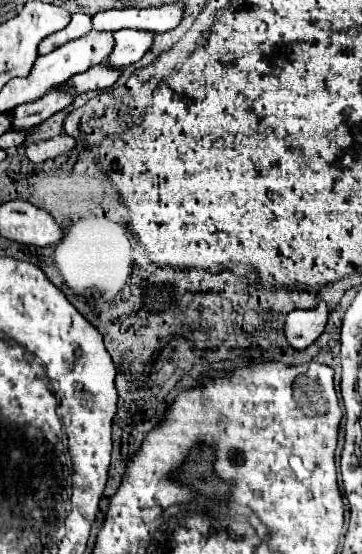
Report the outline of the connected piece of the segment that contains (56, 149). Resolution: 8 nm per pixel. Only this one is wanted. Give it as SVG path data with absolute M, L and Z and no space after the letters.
M60 134L60 136L54 136L50 140L30 142L30 144L26 144L26 156L32 162L44 162L44 160L56 158L56 156L72 150L74 142L76 140L72 136L68 136L68 134Z

